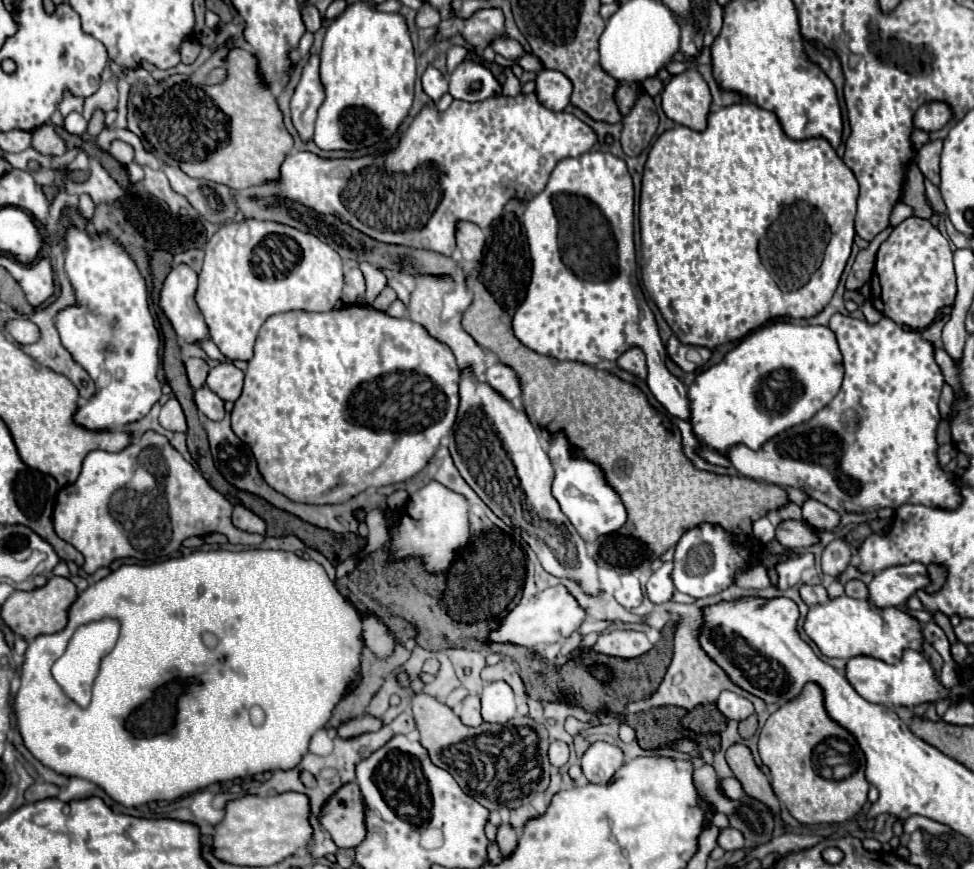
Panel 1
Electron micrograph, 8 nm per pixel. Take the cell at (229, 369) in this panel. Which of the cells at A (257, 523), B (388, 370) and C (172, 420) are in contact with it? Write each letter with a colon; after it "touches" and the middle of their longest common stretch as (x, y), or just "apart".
A: apart
B: touches (242, 387)
C: apart

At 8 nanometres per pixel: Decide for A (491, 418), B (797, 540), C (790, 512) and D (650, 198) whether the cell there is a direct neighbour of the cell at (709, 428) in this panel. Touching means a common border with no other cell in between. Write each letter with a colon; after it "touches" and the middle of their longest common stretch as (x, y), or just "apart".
A: apart
B: apart
C: apart
D: touches (764, 325)

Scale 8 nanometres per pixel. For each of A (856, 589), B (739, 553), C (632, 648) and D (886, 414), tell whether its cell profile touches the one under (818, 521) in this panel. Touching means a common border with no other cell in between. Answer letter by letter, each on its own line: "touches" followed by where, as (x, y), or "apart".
A: apart
B: apart
C: apart
D: touches (826, 505)

